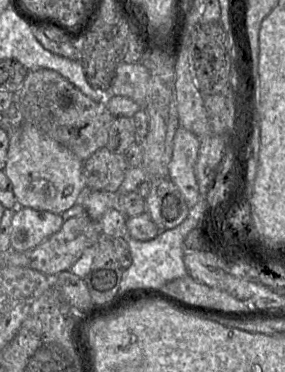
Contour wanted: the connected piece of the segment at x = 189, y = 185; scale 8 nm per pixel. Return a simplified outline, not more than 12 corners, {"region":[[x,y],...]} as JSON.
{"region":[[179,126],[168,177],[189,209],[198,202],[199,138]]}

